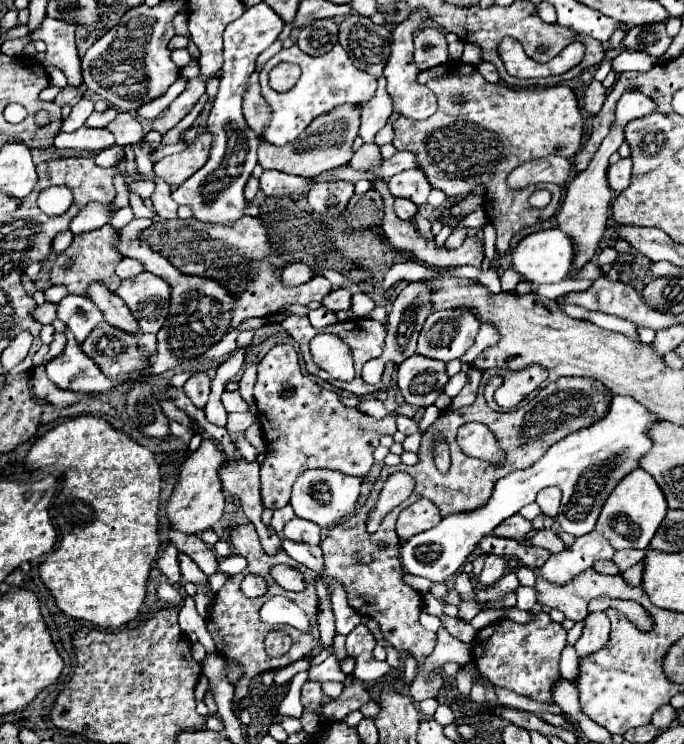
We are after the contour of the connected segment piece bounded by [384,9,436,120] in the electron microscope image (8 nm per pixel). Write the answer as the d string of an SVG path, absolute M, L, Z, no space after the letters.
M418 9L414 10L404 22L400 22L394 32L392 32L392 54L386 62L386 70L384 70L384 76L388 80L388 94L394 102L394 112L400 114L400 116L406 116L406 118L414 118L414 120L422 120L422 118L428 118L436 112L436 96L422 84L416 82L416 76L420 74L416 62L414 62L414 44L412 44L412 38L414 38L414 32L428 20L429 16L426 10Z

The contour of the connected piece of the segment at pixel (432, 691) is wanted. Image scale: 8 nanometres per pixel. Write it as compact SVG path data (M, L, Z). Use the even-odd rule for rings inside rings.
M418 676L418 680L412 682L412 686L410 686L410 696L412 696L416 702L418 702L418 700L424 700L424 698L432 698L432 696L436 696L440 684L442 684L440 676L436 676L432 682L424 682L424 680Z

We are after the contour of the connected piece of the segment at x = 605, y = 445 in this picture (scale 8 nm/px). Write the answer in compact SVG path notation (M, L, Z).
M614 396L608 414L574 434L568 434L564 440L548 448L548 452L528 470L516 470L506 478L498 480L492 492L492 498L486 506L474 512L460 512L442 518L442 522L426 532L416 534L414 538L400 544L400 560L404 570L414 576L428 578L430 582L444 582L458 572L464 560L472 554L478 540L504 522L508 516L516 514L522 506L530 504L534 496L546 486L558 486L562 490L562 504L568 504L568 534L584 536L594 530L598 514L612 494L614 486L628 476L632 470L640 468L640 458L650 452L652 438L648 436L650 428L660 420L654 412L644 408L630 396Z

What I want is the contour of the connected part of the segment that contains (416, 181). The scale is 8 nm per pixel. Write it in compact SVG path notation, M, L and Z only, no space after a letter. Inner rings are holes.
M416 168L416 170L404 170L392 178L388 178L388 188L394 196L402 196L412 200L414 204L424 204L430 194L430 182L428 178Z

